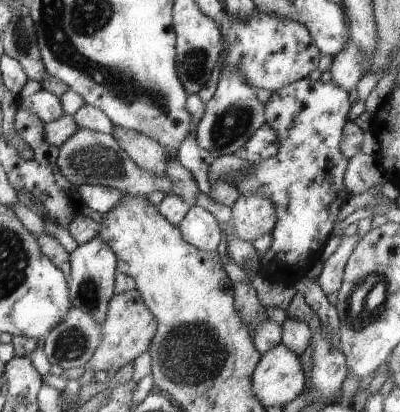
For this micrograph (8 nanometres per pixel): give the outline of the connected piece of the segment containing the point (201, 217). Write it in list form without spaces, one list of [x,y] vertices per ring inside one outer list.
[[[191,206],[178,228],[184,240],[193,247],[206,252],[217,251],[222,230],[218,219],[209,210]]]

